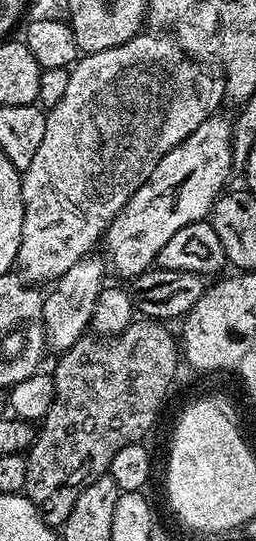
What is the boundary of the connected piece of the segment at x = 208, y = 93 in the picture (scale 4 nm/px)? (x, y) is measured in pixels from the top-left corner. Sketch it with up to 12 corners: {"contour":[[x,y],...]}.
{"contour":[[168,32],[78,57],[21,175],[26,282],[94,253],[224,77]]}

